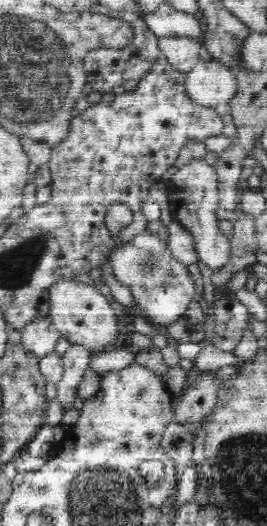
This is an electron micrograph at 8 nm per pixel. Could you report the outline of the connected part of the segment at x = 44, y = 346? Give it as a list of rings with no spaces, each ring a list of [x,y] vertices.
[[[48,316],[27,323],[20,333],[21,345],[37,358],[44,358],[48,353],[54,352],[61,337]]]

